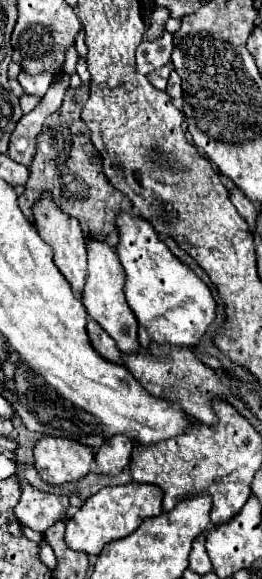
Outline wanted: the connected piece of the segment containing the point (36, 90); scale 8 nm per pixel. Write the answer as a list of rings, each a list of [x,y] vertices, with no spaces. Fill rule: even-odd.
[[[52,66],[52,68],[46,68],[44,72],[40,72],[40,74],[26,74],[26,72],[20,72],[20,74],[18,74],[18,82],[22,84],[24,92],[36,94],[36,96],[44,96],[46,90],[48,90],[48,86],[50,86],[50,82],[52,82],[54,76],[56,76],[54,70],[58,70],[58,68]]]

